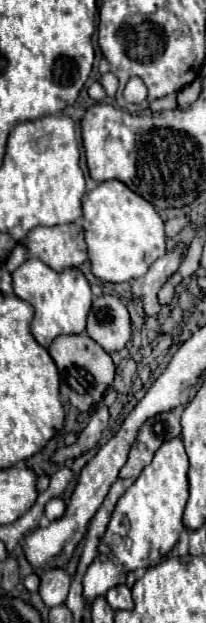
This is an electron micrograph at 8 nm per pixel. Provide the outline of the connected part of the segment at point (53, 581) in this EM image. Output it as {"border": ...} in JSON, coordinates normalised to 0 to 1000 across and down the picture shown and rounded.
{"border":[[[286,910],[257,917],[218,917],[199,923],[199,939],[189,939],[189,955],[199,955],[209,968],[228,974],[296,971],[325,961],[335,936],[345,936],[345,926],[325,923],[316,913]]]}

